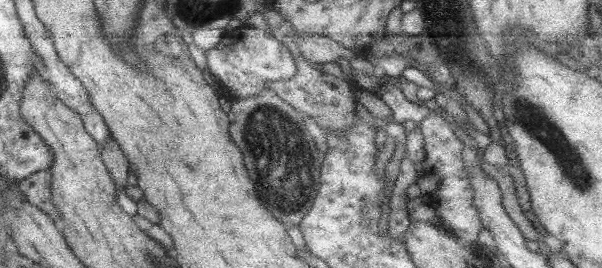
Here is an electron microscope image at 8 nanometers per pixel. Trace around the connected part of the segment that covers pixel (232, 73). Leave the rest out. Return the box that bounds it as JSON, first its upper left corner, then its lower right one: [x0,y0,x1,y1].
[204,25,295,101]

